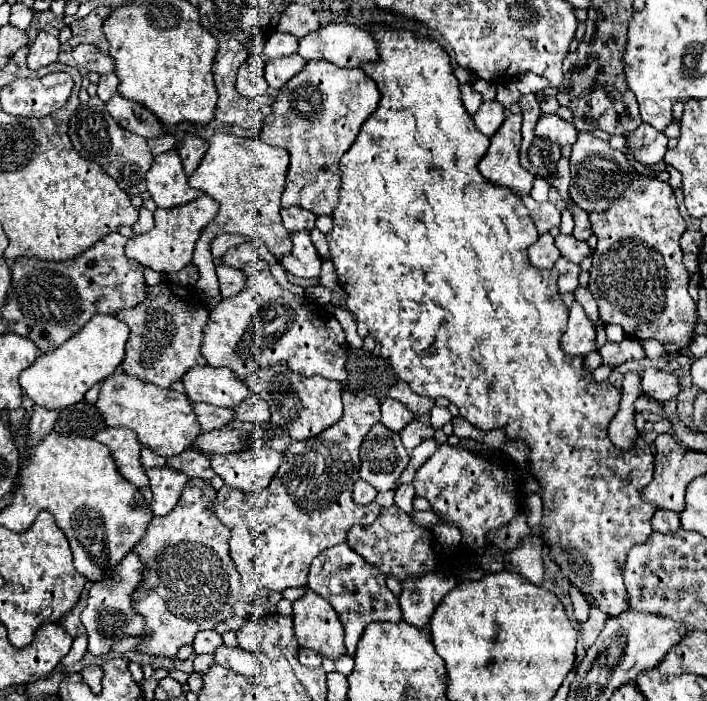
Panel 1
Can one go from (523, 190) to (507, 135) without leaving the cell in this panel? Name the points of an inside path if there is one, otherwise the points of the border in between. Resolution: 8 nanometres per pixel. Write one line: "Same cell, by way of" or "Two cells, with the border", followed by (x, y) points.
Same cell, by way of (518, 172)

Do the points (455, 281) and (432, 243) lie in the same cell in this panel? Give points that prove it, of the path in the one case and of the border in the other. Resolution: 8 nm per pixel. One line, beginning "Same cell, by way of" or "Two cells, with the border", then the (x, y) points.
Same cell, by way of (456, 280), (452, 254)

